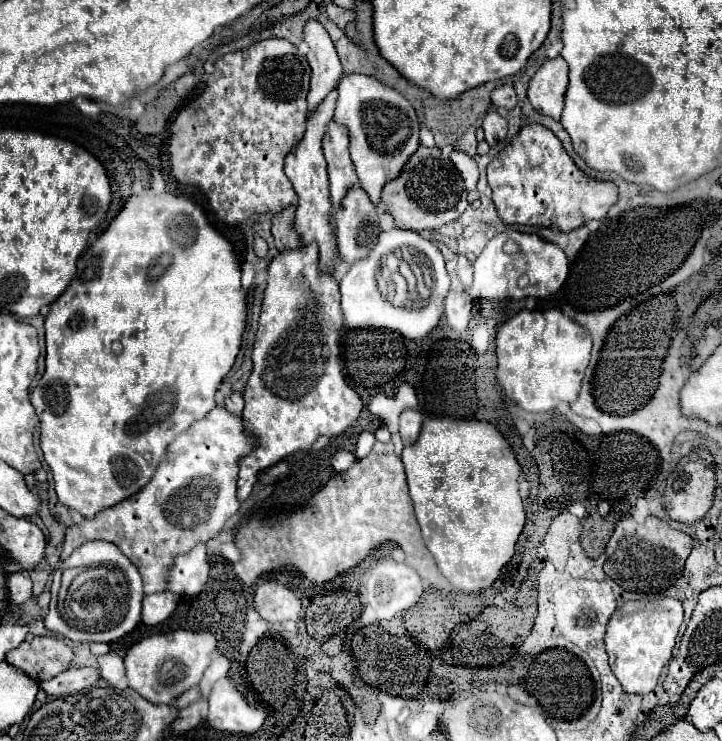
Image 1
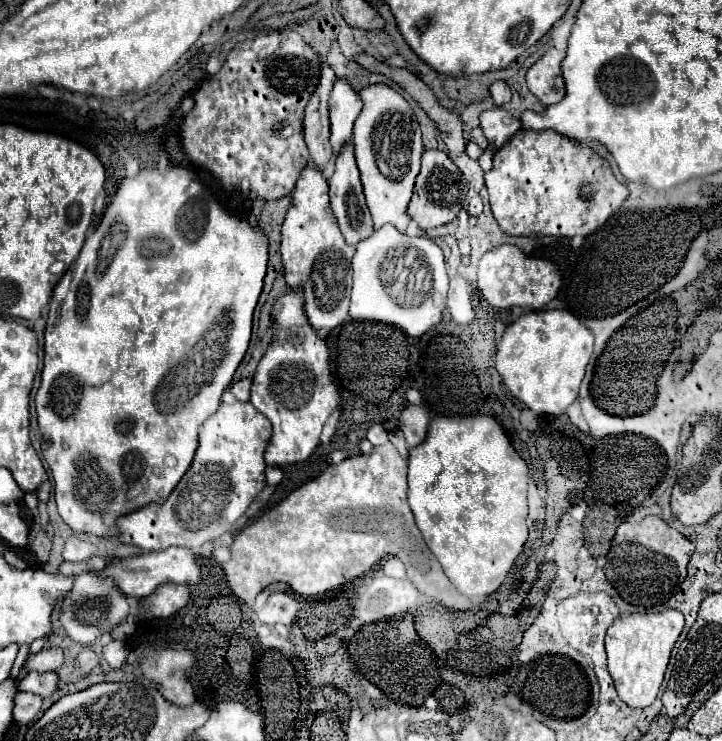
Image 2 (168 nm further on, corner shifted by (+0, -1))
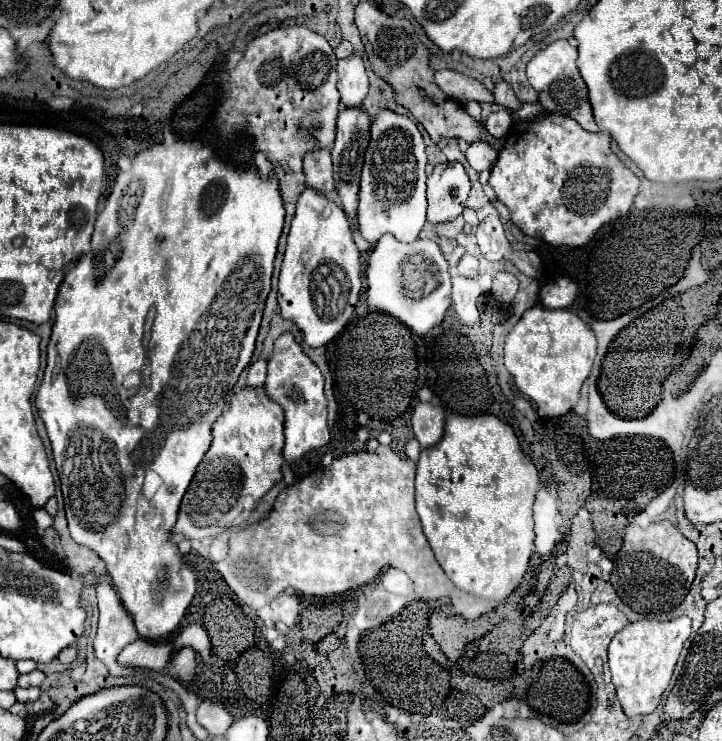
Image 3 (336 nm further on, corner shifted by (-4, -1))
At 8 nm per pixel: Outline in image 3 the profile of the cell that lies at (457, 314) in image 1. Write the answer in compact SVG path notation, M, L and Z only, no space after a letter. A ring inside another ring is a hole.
M458 274L452 276L452 302L454 302L458 318L464 324L476 324L478 322L476 298L480 294L484 294L490 286L492 286L490 276L480 276L478 280L468 280L468 278L458 276Z

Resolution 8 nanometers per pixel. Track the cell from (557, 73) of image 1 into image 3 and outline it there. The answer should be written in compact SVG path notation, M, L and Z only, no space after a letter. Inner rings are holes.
M556 40L552 42L548 48L544 48L542 52L538 52L526 66L526 74L528 74L528 82L530 86L536 90L538 94L538 102L544 110L548 112L558 112L562 116L570 116L574 118L584 130L588 132L598 132L600 128L594 122L594 114L592 114L592 104L588 100L588 88L576 68L576 58L578 52L574 46L570 46L568 40Z

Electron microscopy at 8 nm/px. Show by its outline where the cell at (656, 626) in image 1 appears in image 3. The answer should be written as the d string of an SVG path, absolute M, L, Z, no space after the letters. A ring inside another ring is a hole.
M680 616L668 622L638 620L620 630L608 648L608 664L612 672L612 682L616 686L616 696L626 716L650 714L658 708L664 690L670 684L676 660L684 642L690 636L690 618Z

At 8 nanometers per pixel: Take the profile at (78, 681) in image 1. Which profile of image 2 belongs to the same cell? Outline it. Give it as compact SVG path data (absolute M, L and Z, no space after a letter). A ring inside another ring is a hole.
M34 672L34 674L26 674L26 678L20 680L20 690L48 698L58 690L58 682L60 678L56 672L46 672L46 674Z

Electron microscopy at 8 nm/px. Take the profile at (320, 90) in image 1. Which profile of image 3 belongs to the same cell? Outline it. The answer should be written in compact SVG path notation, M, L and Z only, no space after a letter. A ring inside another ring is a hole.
M316 150L306 154L304 158L304 176L306 186L314 188L320 194L330 194L334 190L334 176L332 176L332 158L330 150Z

